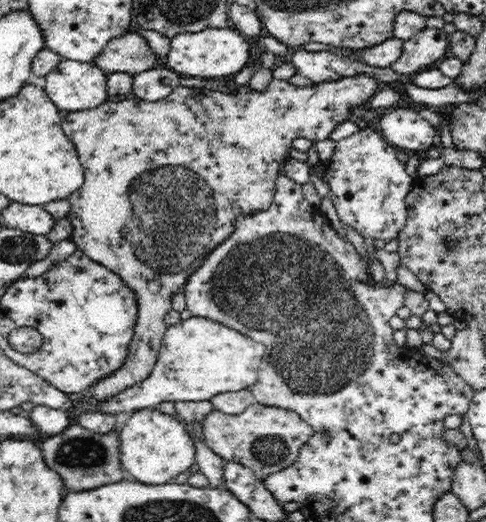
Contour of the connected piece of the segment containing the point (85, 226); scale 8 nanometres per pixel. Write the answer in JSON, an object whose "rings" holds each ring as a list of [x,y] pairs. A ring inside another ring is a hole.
{"rings":[[[355,74],[355,76],[341,78],[341,80],[336,80],[335,82],[315,83],[310,85],[309,88],[295,86],[289,84],[289,81],[285,79],[273,77],[265,92],[255,92],[255,90],[251,90],[249,86],[245,85],[237,87],[233,84],[233,78],[227,80],[227,84],[231,86],[229,94],[219,92],[219,90],[211,90],[211,88],[187,88],[187,86],[179,85],[170,92],[167,98],[163,98],[158,102],[144,102],[134,97],[122,97],[119,100],[112,99],[93,109],[69,112],[61,121],[61,128],[63,128],[67,138],[75,144],[76,151],[79,152],[79,160],[81,160],[84,168],[84,183],[77,192],[73,192],[67,198],[71,203],[71,208],[66,216],[72,226],[69,240],[75,244],[77,250],[85,253],[91,260],[102,264],[106,269],[121,277],[122,281],[135,293],[137,299],[138,315],[133,338],[129,343],[127,360],[125,360],[120,369],[93,385],[91,398],[95,402],[101,403],[102,400],[113,398],[113,395],[120,393],[122,390],[149,378],[149,374],[153,372],[153,366],[156,365],[162,340],[168,327],[164,321],[164,316],[172,309],[171,302],[173,302],[174,293],[184,288],[185,282],[200,268],[205,261],[205,257],[217,245],[220,245],[221,242],[224,242],[233,234],[236,229],[236,221],[241,216],[260,213],[271,206],[276,192],[275,180],[277,180],[277,172],[279,172],[281,164],[287,158],[290,158],[289,148],[291,148],[293,140],[295,138],[307,138],[307,140],[313,142],[319,142],[319,140],[329,138],[329,134],[335,130],[337,124],[353,118],[350,112],[351,108],[363,105],[382,86],[379,80],[364,74]]]}

